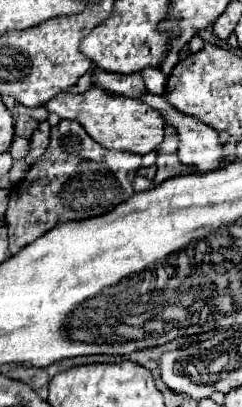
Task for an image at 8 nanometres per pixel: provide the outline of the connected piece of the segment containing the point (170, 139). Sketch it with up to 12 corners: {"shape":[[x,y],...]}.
{"shape":[[167,125],[165,141],[157,153],[177,151],[177,133]]}

